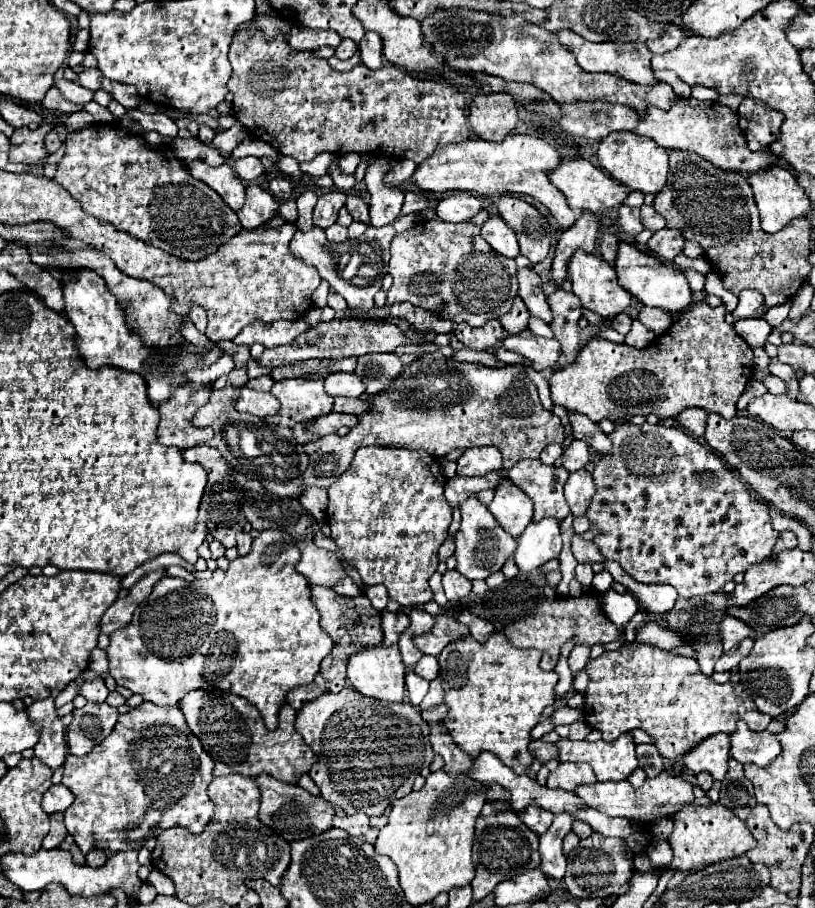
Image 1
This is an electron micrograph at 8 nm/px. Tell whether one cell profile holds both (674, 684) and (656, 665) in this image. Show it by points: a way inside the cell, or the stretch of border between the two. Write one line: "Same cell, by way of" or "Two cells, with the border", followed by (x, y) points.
Same cell, by way of (666, 674)

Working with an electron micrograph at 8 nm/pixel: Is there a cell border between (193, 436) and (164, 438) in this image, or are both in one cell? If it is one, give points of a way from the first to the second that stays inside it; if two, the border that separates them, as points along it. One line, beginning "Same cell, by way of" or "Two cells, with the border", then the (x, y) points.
Same cell, by way of (179, 440)

